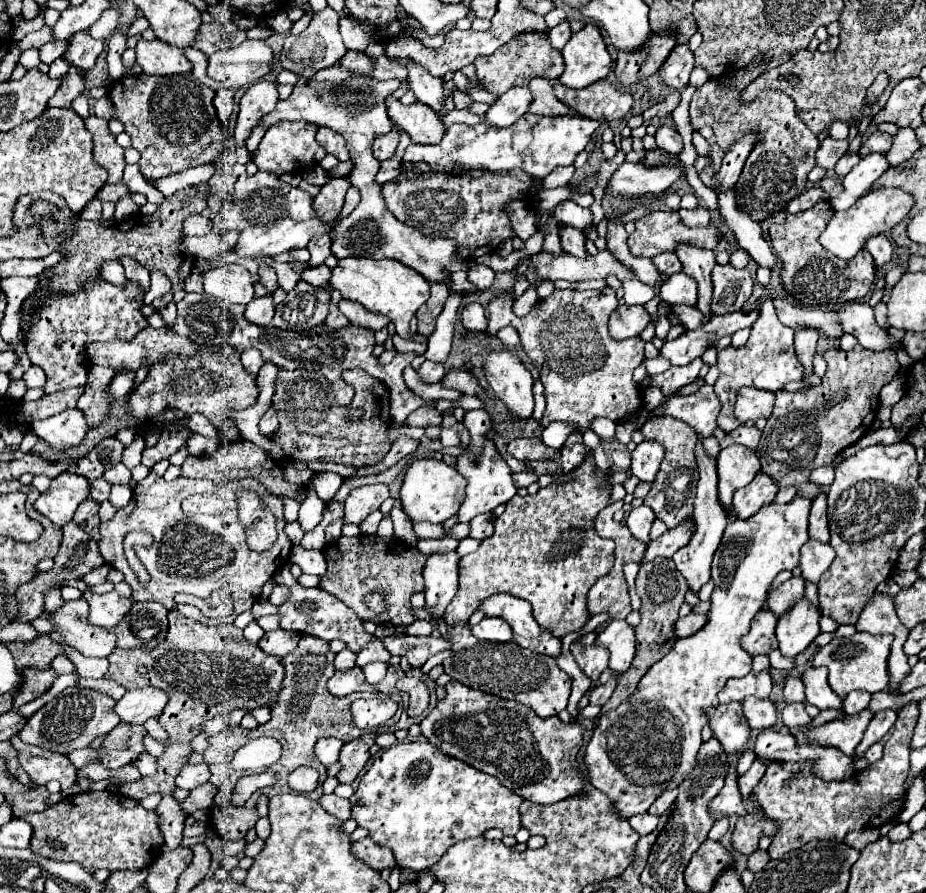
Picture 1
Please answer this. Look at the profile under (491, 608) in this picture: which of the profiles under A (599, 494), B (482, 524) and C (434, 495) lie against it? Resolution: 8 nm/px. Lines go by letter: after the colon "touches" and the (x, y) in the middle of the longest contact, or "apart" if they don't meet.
A: touches (531, 610)
B: apart
C: apart

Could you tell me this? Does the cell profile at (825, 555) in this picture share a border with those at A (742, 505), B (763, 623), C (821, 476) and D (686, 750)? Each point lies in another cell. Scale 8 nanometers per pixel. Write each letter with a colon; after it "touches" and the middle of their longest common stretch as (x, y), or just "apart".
A: apart
B: apart
C: apart
D: touches (800, 553)

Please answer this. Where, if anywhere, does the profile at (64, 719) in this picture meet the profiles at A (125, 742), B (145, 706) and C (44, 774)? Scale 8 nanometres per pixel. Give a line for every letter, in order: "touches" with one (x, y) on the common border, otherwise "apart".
A: touches (113, 728)
B: touches (116, 713)
C: touches (40, 746)

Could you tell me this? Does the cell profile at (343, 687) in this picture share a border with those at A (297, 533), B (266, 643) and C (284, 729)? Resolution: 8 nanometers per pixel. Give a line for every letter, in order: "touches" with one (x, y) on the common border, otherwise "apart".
A: apart
B: apart
C: touches (335, 694)

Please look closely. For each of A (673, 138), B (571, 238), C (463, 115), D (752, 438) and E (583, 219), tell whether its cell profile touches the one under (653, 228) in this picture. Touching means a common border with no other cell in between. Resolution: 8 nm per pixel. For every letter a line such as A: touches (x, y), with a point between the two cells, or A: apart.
A: apart
B: apart
C: apart
D: apart
E: apart

